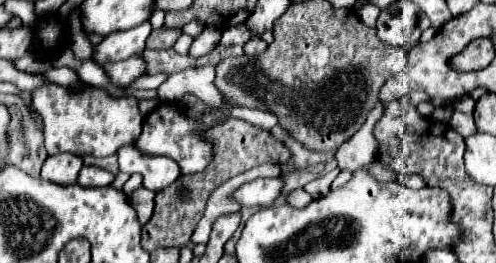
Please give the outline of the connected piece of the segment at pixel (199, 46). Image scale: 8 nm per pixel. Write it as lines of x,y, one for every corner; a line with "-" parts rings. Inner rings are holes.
205,27
203,33
193,39
193,43
189,47
189,55
197,59
197,57
203,57
203,55
211,53
219,45
219,39
221,39
221,31
219,29

